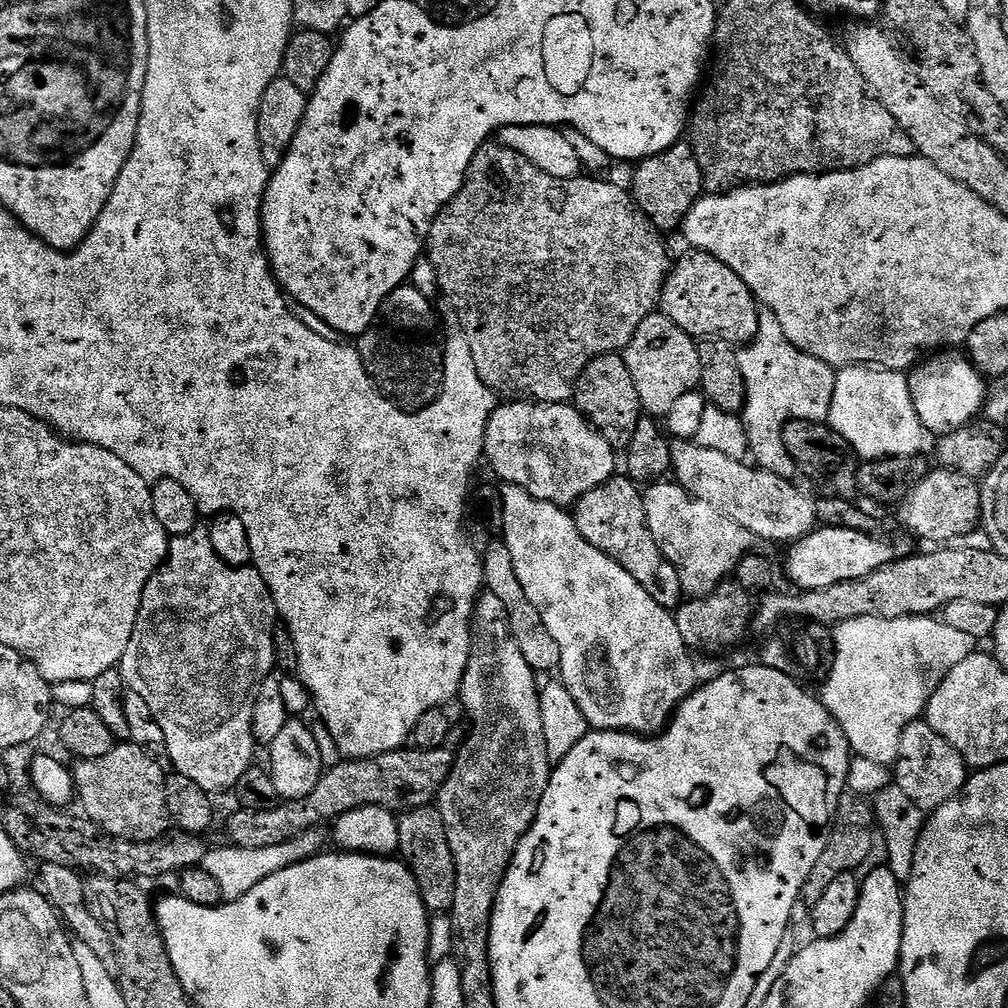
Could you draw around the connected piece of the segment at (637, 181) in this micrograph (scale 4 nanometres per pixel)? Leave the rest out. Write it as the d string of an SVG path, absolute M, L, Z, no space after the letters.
M691 143L675 144L662 154L639 161L635 168L630 191L636 206L644 211L649 222L661 233L669 234L668 232L674 231L675 228L677 231L688 217L693 204L705 195L702 170L698 166L698 158Z

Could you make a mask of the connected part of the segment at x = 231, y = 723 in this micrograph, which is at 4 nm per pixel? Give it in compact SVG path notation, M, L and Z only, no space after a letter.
M197 526L190 534L182 534L169 539L168 557L164 559L163 566L150 578L150 582L146 586L142 606L138 610L138 622L134 626L134 634L130 634L130 646L126 646L126 654L122 654L118 667L127 691L142 694L142 699L150 705L150 714L154 714L158 726L162 726L164 752L169 760L167 763L169 765L172 763L171 767L175 771L198 782L198 786L202 786L202 790L206 790L210 794L231 793L235 789L238 778L242 778L242 774L246 774L246 770L253 767L252 755L258 751L256 736L252 732L254 704L262 682L266 677L273 675L276 668L274 632L277 625L276 603L262 574L258 574L258 570L251 566L235 568L222 562L222 558L218 558L218 550L214 550L214 542L210 542L207 527Z

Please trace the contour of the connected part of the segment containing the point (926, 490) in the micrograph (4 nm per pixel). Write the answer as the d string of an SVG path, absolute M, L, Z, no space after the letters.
M943 466L937 467L928 476L923 476L909 489L897 507L898 518L913 532L913 537L921 536L924 540L944 540L940 542L952 542L955 536L968 536L972 531L979 529L982 524L981 514L981 485L972 476L964 475L960 471L954 471Z

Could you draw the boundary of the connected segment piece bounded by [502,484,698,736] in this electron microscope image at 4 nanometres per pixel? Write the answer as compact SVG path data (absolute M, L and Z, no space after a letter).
M504 484L502 495L504 498L502 539L514 558L514 570L518 573L518 582L522 582L522 590L526 590L526 598L530 598L534 610L538 610L538 614L542 614L542 622L546 622L546 630L550 630L554 642L558 642L558 650L562 650L562 662L558 669L558 676L564 679L563 687L570 694L574 694L574 702L578 702L578 708L582 710L582 714L593 729L601 732L634 732L638 736L651 736L663 732L681 702L698 684L696 668L692 665L693 653L686 646L682 634L678 634L675 615L669 609L658 606L658 602L654 602L654 598L650 598L650 594L646 594L646 590L642 590L642 586L634 578L634 574L630 574L617 560L602 554L602 550L590 546L590 542L586 542L586 538L582 538L571 511L554 506L550 502L542 502L513 484Z

